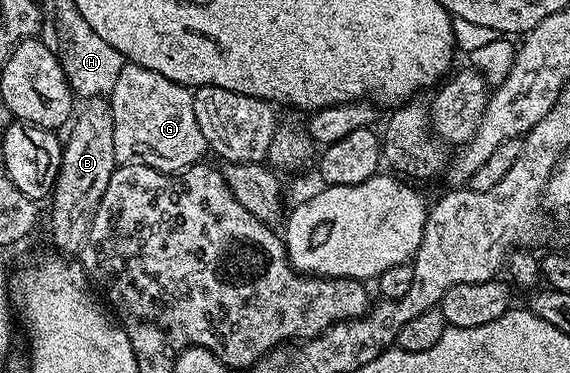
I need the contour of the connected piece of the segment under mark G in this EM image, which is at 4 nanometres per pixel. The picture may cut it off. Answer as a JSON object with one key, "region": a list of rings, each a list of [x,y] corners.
{"region":[[[125,63],[110,95],[117,162],[139,162],[163,173],[179,174],[197,164],[206,153],[204,136],[194,119],[193,90],[176,85],[166,75],[141,65]]]}

